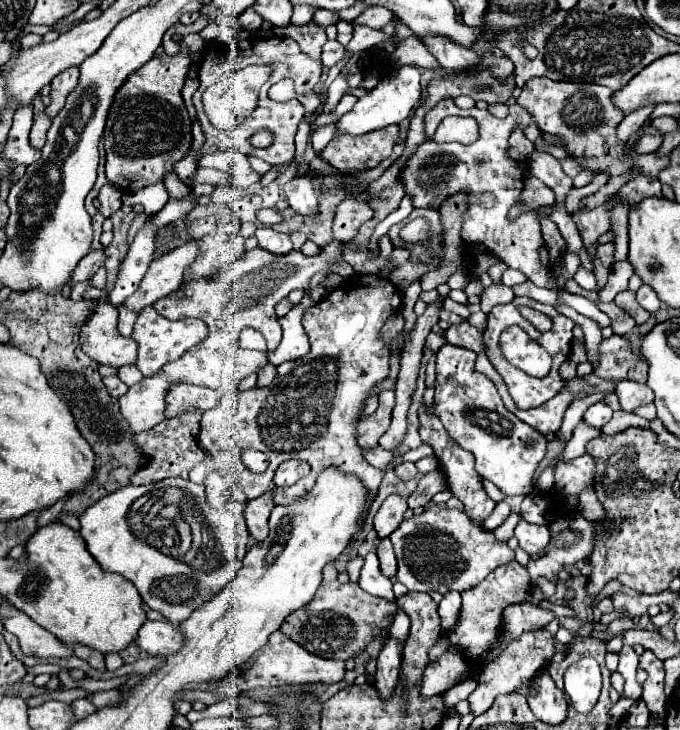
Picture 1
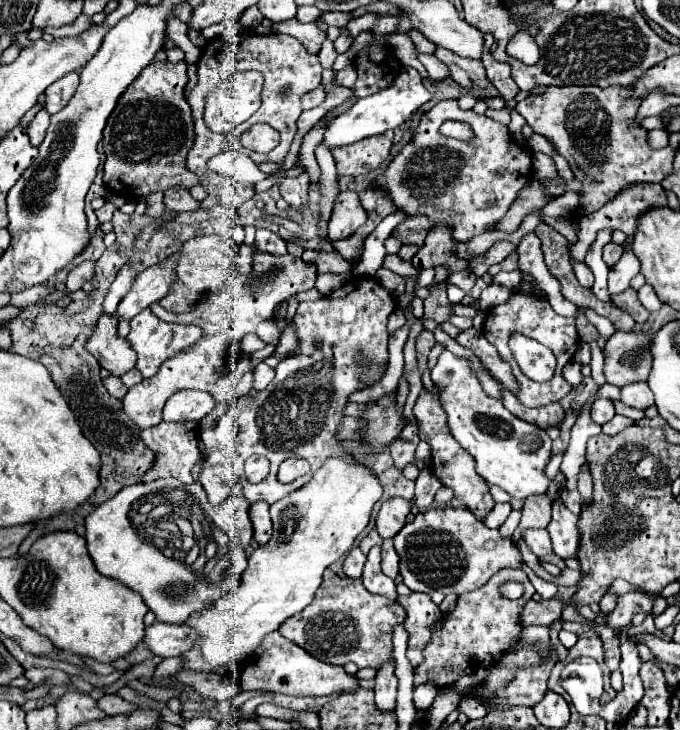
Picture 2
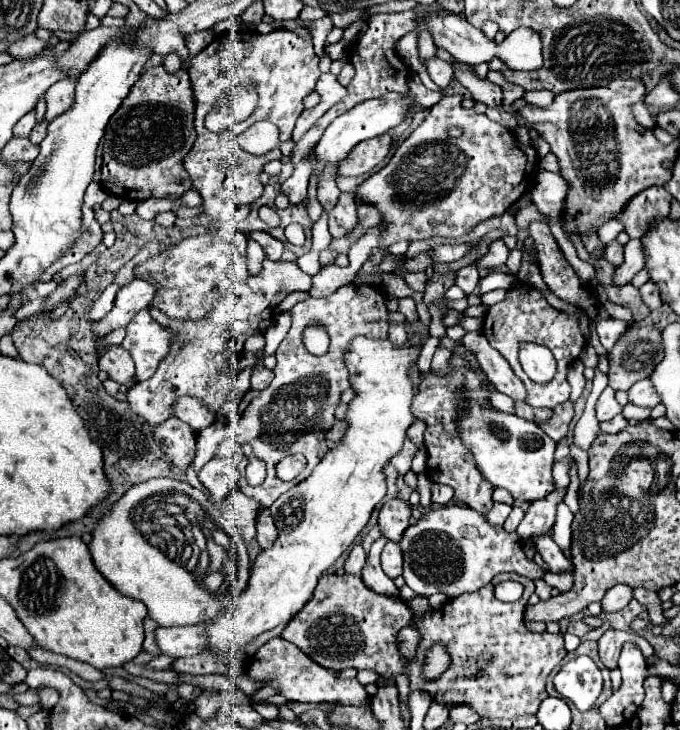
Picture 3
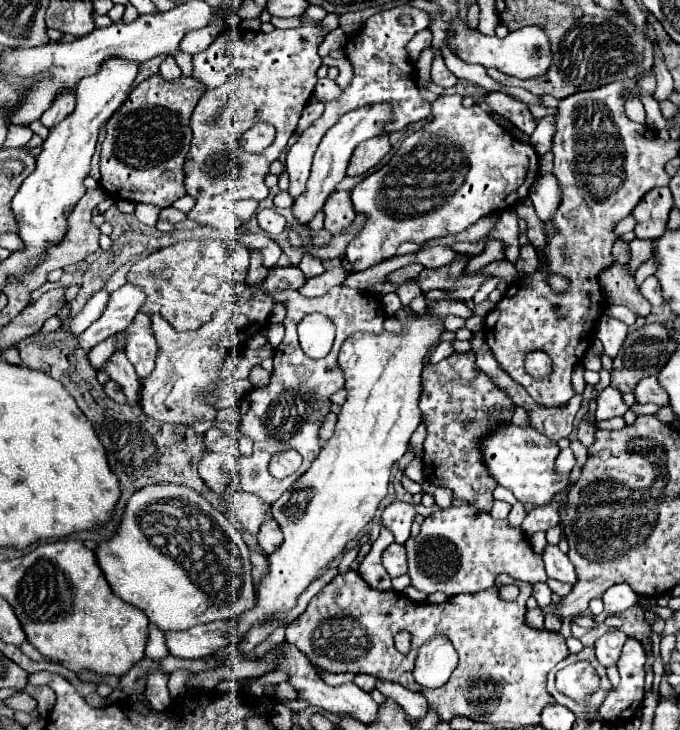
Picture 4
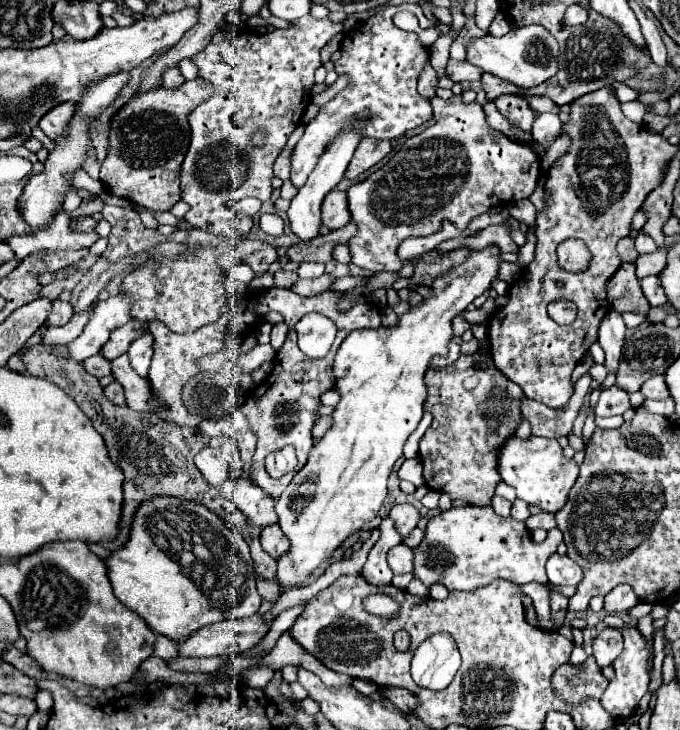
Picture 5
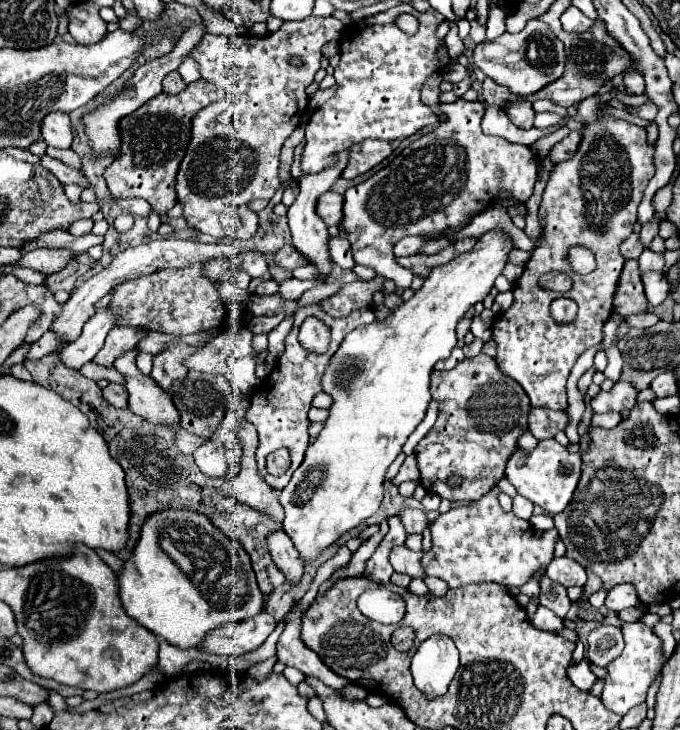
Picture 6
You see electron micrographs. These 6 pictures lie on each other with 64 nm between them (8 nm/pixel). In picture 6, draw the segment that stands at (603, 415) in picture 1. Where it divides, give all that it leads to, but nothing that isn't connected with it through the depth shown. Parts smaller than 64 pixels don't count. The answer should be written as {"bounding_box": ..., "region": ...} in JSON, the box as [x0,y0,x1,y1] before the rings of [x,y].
{"bounding_box":[590,380,638,412],"region":[[[618,380],[610,392],[600,392],[590,400],[594,412],[622,412],[630,410],[636,404],[638,390],[628,380]]]}

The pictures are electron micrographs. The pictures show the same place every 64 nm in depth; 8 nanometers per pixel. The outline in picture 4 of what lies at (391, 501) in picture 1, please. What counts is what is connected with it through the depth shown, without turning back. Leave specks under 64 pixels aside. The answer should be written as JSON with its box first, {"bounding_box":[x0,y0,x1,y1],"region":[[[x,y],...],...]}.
{"bounding_box":[382,500,416,544],"region":[[[396,500],[384,510],[382,524],[386,524],[394,532],[398,544],[404,544],[410,538],[410,526],[414,522],[414,516],[416,516],[416,510],[412,504]]]}

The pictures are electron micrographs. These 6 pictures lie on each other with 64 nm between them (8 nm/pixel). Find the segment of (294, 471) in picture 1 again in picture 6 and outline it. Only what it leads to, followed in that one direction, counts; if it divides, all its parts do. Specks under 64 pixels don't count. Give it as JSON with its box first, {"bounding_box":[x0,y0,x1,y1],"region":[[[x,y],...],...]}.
{"bounding_box":[268,450,290,474],"region":[[[276,450],[268,456],[268,472],[270,474],[282,474],[290,466],[290,456],[288,450]]]}

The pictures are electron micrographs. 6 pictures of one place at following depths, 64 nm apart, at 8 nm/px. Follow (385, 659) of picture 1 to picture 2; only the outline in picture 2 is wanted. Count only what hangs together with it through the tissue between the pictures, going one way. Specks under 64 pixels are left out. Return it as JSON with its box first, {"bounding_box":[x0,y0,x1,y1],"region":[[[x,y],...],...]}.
{"bounding_box":[374,664,396,712],"region":[[[386,664],[376,674],[376,688],[374,688],[374,702],[380,712],[394,712],[396,710],[396,676],[394,664]]]}

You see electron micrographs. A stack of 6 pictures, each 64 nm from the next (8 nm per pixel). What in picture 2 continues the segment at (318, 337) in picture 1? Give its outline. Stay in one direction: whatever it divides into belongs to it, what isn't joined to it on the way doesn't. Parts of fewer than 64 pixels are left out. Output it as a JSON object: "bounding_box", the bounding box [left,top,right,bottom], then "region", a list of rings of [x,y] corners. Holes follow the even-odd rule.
{"bounding_box":[234,278,396,504],"region":[[[352,278],[342,288],[332,292],[330,296],[324,296],[316,302],[300,302],[298,304],[298,310],[294,316],[294,334],[298,338],[296,354],[284,358],[274,368],[276,378],[268,384],[266,390],[248,392],[246,396],[242,396],[236,402],[236,408],[234,408],[234,416],[238,420],[238,446],[236,448],[240,450],[242,458],[248,458],[250,454],[262,454],[270,460],[270,474],[264,482],[250,484],[244,474],[240,476],[244,496],[250,502],[264,500],[268,504],[274,504],[282,496],[288,496],[290,490],[296,490],[302,484],[306,484],[312,478],[312,472],[316,472],[320,468],[320,464],[326,462],[326,458],[348,456],[342,442],[334,438],[334,432],[340,426],[342,408],[348,404],[348,394],[364,388],[364,384],[356,378],[360,366],[356,364],[354,356],[362,356],[366,360],[376,360],[378,364],[386,362],[386,358],[388,358],[386,322],[388,322],[390,312],[394,312],[394,308],[396,308],[394,296],[374,278]],[[316,340],[322,340],[322,348],[316,346]],[[288,454],[298,454],[298,456],[306,458],[310,462],[312,470],[306,476],[302,476],[290,484],[280,484],[276,478],[276,470],[278,470],[280,462],[288,458]]]}

